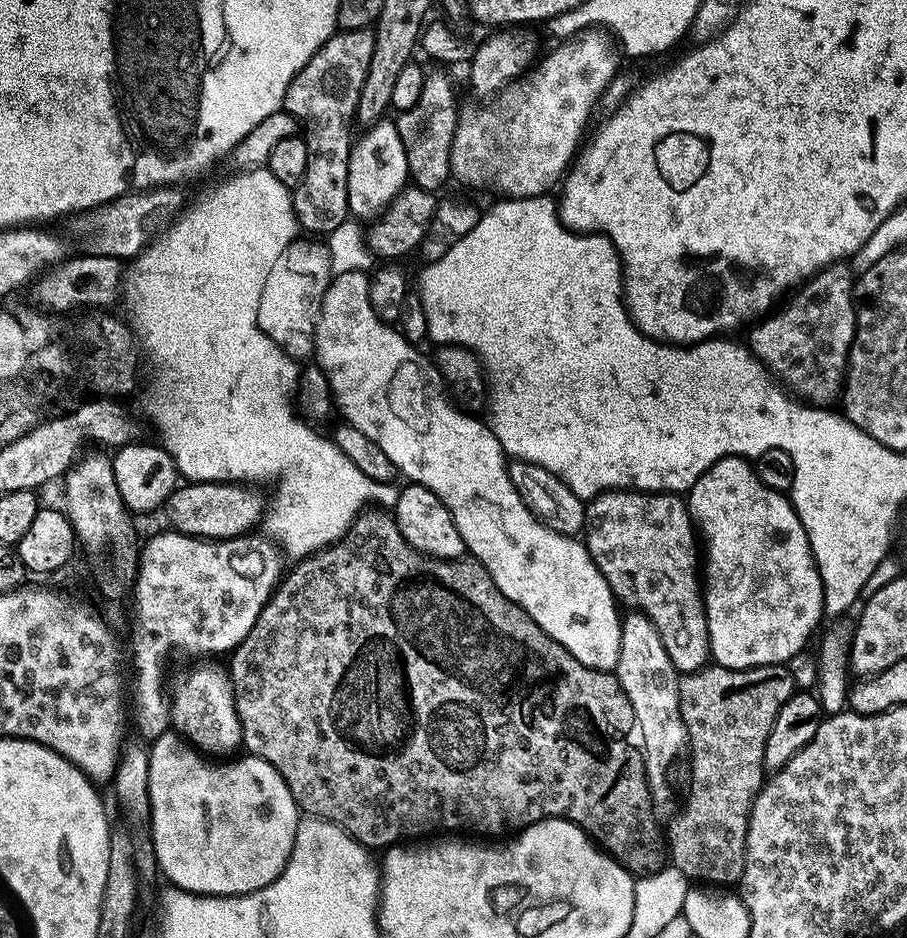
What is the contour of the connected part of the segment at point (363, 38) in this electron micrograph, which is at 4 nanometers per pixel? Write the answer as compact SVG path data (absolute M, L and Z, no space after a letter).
M372 28L362 30L340 30L329 38L324 45L317 50L298 70L298 74L290 82L290 86L284 95L283 111L289 112L301 125L312 124L313 141L316 140L340 140L348 132L348 123L353 123L358 106L358 98L362 94L362 82L366 82L366 70L370 70L370 54L374 54L375 31Z

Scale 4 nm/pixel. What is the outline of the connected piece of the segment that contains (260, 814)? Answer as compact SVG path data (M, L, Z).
M169 730L155 737L148 748L149 756L149 800L152 807L152 821L150 825L150 843L156 856L156 867L168 879L169 885L175 886L181 892L195 892L197 896L238 896L248 892L262 890L283 872L287 860L291 856L291 848L295 840L295 830L302 813L296 807L294 798L278 770L270 766L270 762L260 760L257 756L241 755L241 760L229 759L227 762L213 762L205 758L197 749L193 748L183 736Z

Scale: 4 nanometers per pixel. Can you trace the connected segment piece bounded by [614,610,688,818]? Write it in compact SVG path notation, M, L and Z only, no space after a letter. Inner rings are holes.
M639 610L627 611L621 619L619 657L614 669L623 692L634 710L636 730L642 738L641 756L647 786L651 792L653 815L671 817L674 812L669 801L672 792L668 786L668 770L680 752L687 747L688 731L681 720L678 686L680 674L670 661L662 638L647 615Z

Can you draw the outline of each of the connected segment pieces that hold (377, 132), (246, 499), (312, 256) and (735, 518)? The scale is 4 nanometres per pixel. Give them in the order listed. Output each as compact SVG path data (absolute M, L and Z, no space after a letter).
M395 119L379 120L374 126L359 133L352 153L346 156L348 161L348 210L360 222L371 222L387 208L388 203L398 193L404 191L409 183L406 150L402 138L398 138Z
M197 480L195 482L181 483L170 494L166 505L168 520L173 529L187 536L193 536L199 540L233 540L236 536L243 536L251 533L252 528L261 523L262 517L266 511L266 496L259 492L259 487L253 486L248 482L229 482L227 480L215 480L206 482Z
M297 238L286 248L282 258L274 264L271 274L267 276L267 285L263 288L259 300L259 322L257 327L267 334L280 348L284 349L292 359L302 362L315 353L316 326L320 320L320 312L324 306L324 295L334 278L332 255L327 243L314 238Z
M727 456L726 458L722 458L717 464L712 464L708 467L707 470L701 474L698 478L698 482L694 482L694 486L688 489L686 493L686 503L688 506L688 512L692 516L692 523L695 525L697 529L702 533L702 540L708 543L708 560L706 556L706 568L708 564L708 580L706 576L706 583L702 588L702 595L704 598L704 613L706 614L706 626L708 627L708 651L710 653L711 659L715 661L719 667L722 668L757 668L758 666L762 666L763 664L783 664L787 665L788 660L794 658L796 654L799 652L805 651L808 639L812 636L812 631L815 630L816 627L819 626L820 620L822 621L822 617L824 616L824 583L822 582L822 578L818 574L818 570L816 569L816 563L814 562L814 558L812 557L812 551L810 550L810 542L808 541L808 535L806 534L806 530L802 526L802 522L798 518L798 514L796 513L796 508L792 505L791 499L785 493L775 492L774 490L770 490L760 481L759 477L756 476L753 465L749 463L747 459L743 456Z

